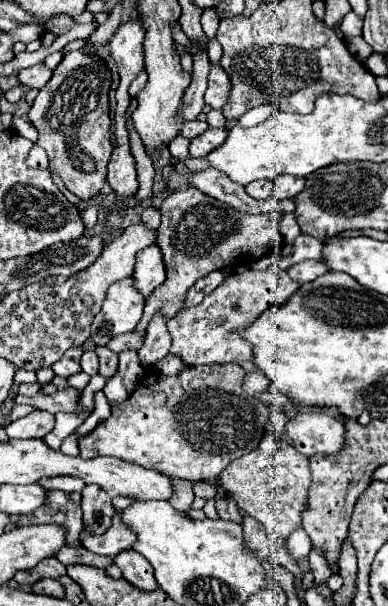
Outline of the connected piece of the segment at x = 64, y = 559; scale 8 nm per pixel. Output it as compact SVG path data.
M64 546L60 548L56 554L54 554L56 560L60 560L64 566L70 566L70 564L86 564L86 566L94 566L94 568L104 568L108 564L112 564L114 560L108 560L106 556L92 556L92 552L88 552L86 548L70 548L70 546Z

